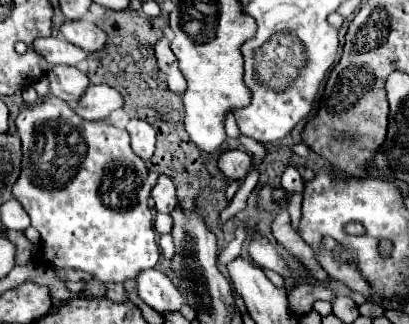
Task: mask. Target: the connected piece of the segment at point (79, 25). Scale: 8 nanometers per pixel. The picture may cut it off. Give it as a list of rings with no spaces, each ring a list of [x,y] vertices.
[[[67,20],[61,24],[59,32],[67,42],[71,42],[87,52],[101,50],[107,40],[107,34],[99,26],[95,26],[93,22],[87,22],[87,20]]]

